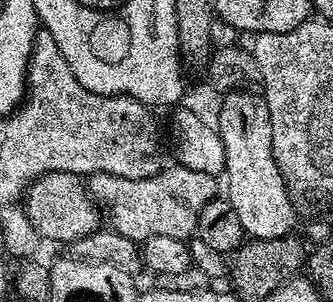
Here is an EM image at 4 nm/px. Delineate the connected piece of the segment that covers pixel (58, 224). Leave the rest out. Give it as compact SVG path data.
M55 171L38 177L28 186L22 206L33 229L44 241L53 239L56 243L71 245L102 227L102 211L97 200L90 194L85 180L74 173Z

